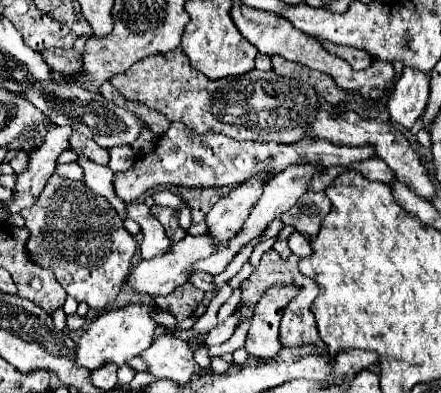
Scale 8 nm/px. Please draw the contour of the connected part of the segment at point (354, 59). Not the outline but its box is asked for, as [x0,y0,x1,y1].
[318,39,374,71]

